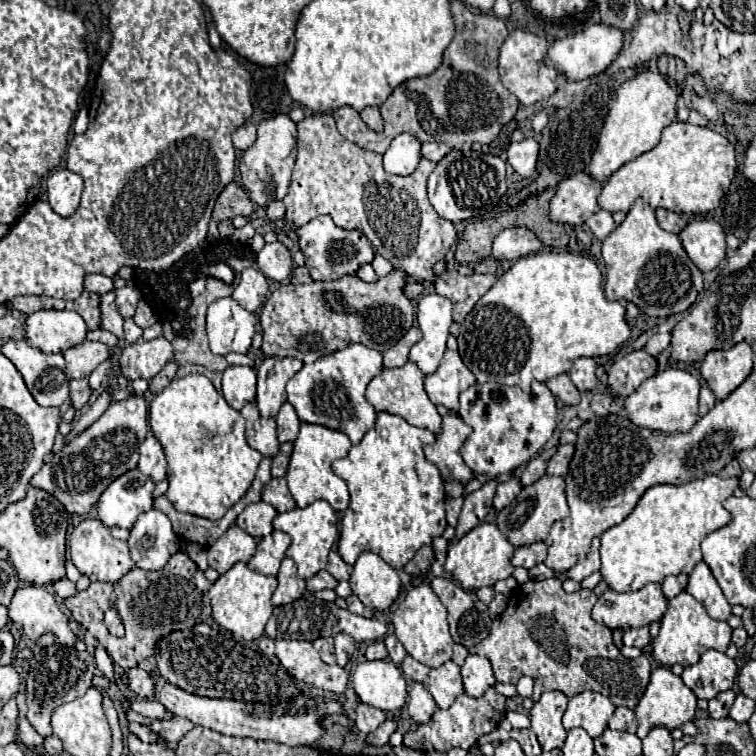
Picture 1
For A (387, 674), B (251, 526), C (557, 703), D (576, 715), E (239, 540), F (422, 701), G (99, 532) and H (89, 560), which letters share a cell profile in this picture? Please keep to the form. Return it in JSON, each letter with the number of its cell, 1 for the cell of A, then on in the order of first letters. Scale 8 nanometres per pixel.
{"A":1,"B":2,"C":3,"D":4,"E":5,"F":6,"G":7,"H":7}

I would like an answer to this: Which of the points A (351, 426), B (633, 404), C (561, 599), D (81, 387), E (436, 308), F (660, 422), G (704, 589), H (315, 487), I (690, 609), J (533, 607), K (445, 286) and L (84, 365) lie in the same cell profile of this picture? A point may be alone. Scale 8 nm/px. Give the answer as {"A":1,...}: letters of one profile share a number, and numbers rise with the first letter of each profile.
{"A":1,"B":2,"C":3,"D":4,"E":5,"F":2,"G":6,"H":7,"I":8,"J":3,"K":9,"L":10}

